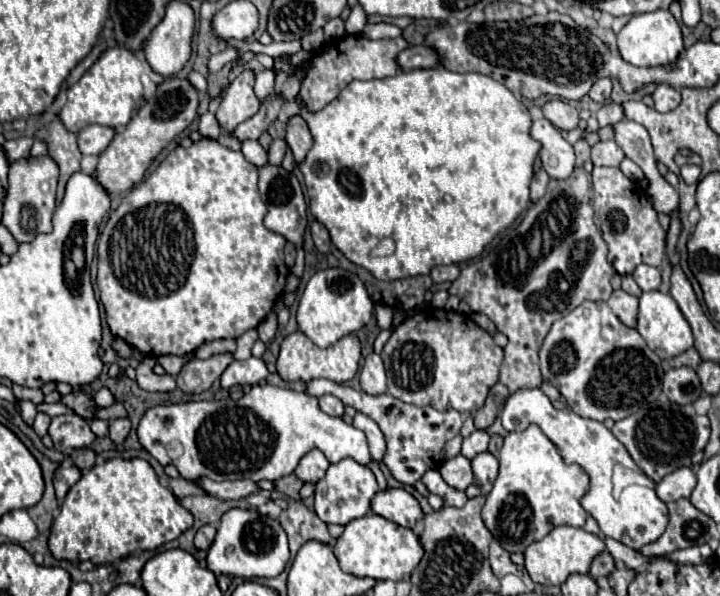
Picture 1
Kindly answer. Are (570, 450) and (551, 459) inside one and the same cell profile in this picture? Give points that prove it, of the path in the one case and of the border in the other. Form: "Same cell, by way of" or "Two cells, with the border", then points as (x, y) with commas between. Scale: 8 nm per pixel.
Two cells, with the border (532, 425), (539, 426), (543, 434), (555, 444), (559, 454), (561, 454), (566, 463), (575, 463), (585, 470), (588, 477), (590, 477), (590, 485)

